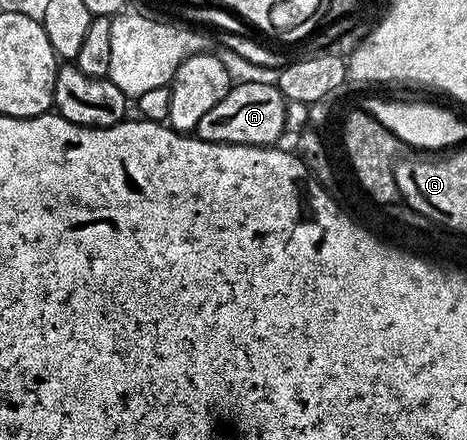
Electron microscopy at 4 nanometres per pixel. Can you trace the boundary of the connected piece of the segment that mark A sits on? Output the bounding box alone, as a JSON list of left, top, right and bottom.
[194,82,286,147]

